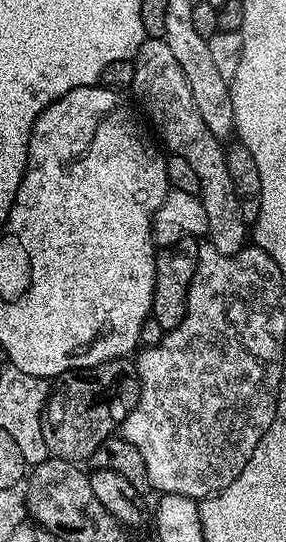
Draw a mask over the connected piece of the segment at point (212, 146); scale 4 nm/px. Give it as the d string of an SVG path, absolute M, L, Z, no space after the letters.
M147 38L132 61L134 75L130 90L134 94L133 101L138 101L142 105L141 113L150 117L149 125L152 130L154 125L157 141L170 154L184 156L184 160L196 168L196 176L200 176L200 197L208 216L205 237L209 245L214 246L216 252L224 252L224 256L240 253L248 245L248 223L240 216L240 200L236 200L236 188L232 188L232 176L228 176L226 150L219 138L208 132L208 124L200 117L200 108L196 108L196 100L192 100L192 88L188 88L188 80L184 80L184 72L180 72L172 48L168 48L162 38Z

